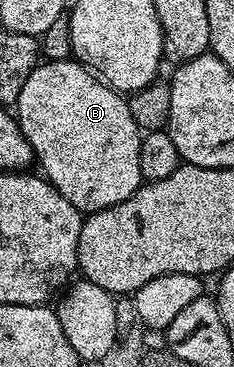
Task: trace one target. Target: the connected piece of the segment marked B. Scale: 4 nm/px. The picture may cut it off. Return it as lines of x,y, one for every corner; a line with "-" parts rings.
73,58
39,62
24,89
20,89
16,118
28,145
32,145
37,166
42,166
41,174
65,199
72,201
77,211
89,213
115,207
136,194
142,186
140,149
143,132
136,121
132,121
129,102

